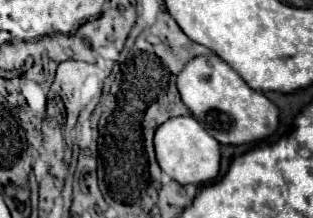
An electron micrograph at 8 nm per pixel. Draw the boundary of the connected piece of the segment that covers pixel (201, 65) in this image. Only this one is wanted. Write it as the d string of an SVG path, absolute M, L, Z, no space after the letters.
M217 55L195 57L177 77L177 89L191 115L203 129L221 145L241 145L269 139L279 125L277 107L261 93L247 87L247 83Z

